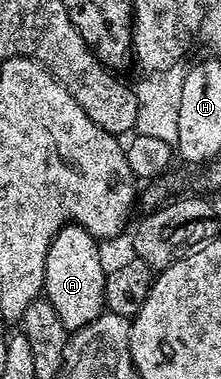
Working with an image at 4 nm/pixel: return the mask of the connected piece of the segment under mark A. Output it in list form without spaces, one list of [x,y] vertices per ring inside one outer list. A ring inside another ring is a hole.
[[[67,223],[56,233],[52,245],[48,249],[46,258],[46,286],[44,288],[44,298],[50,302],[52,309],[56,309],[56,317],[64,321],[67,329],[77,329],[96,321],[98,315],[103,314],[105,303],[105,277],[107,268],[102,268],[102,255],[98,252],[99,240],[88,234],[84,228],[76,226],[74,223]]]

